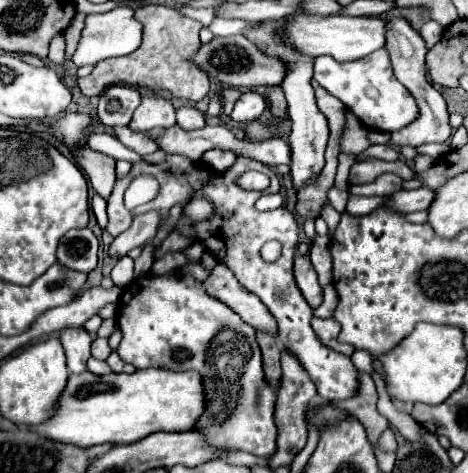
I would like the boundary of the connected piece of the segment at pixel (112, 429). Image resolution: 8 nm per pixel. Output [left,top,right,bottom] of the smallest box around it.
[32,368,206,446]

